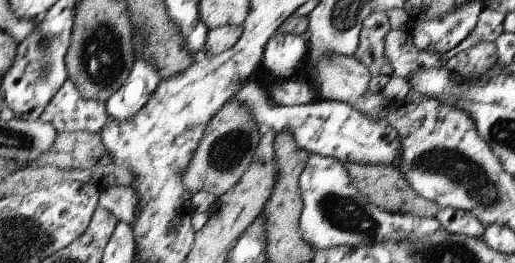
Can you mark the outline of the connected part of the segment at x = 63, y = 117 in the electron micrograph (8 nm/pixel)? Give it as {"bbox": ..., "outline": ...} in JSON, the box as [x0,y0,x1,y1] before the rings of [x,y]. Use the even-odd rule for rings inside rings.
{"bbox":[40,79,108,134],"outline":[[[67,79],[47,104],[40,119],[51,124],[57,134],[85,131],[101,134],[108,117],[105,104],[106,102],[83,98],[75,84]]]}

